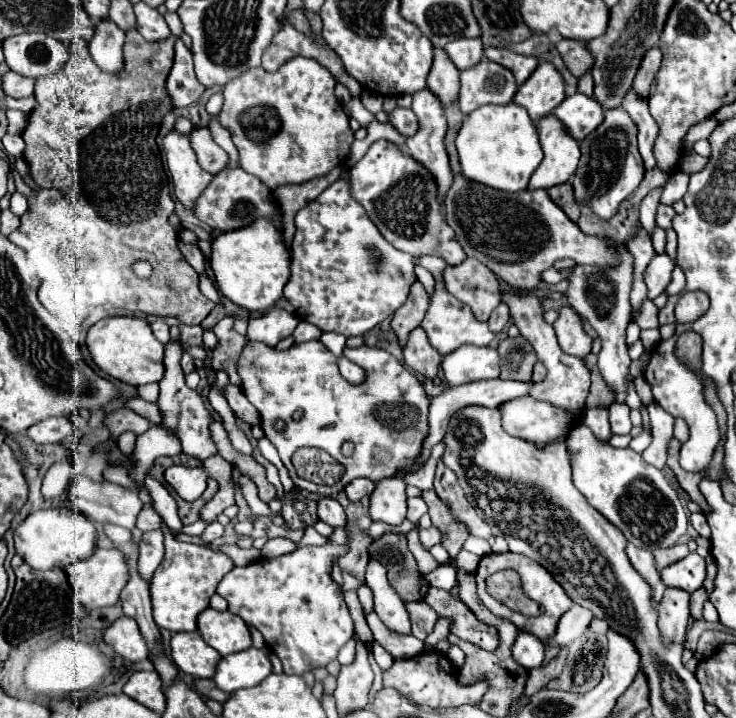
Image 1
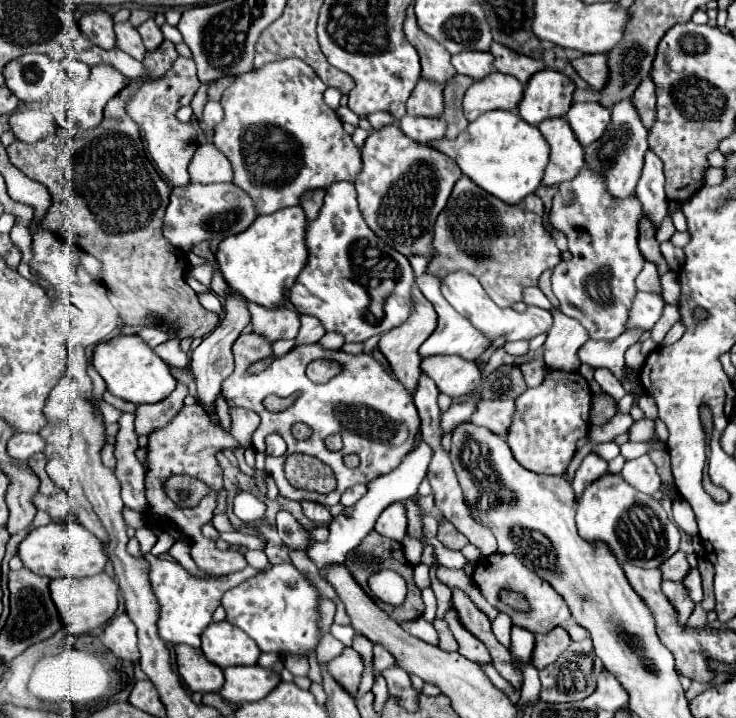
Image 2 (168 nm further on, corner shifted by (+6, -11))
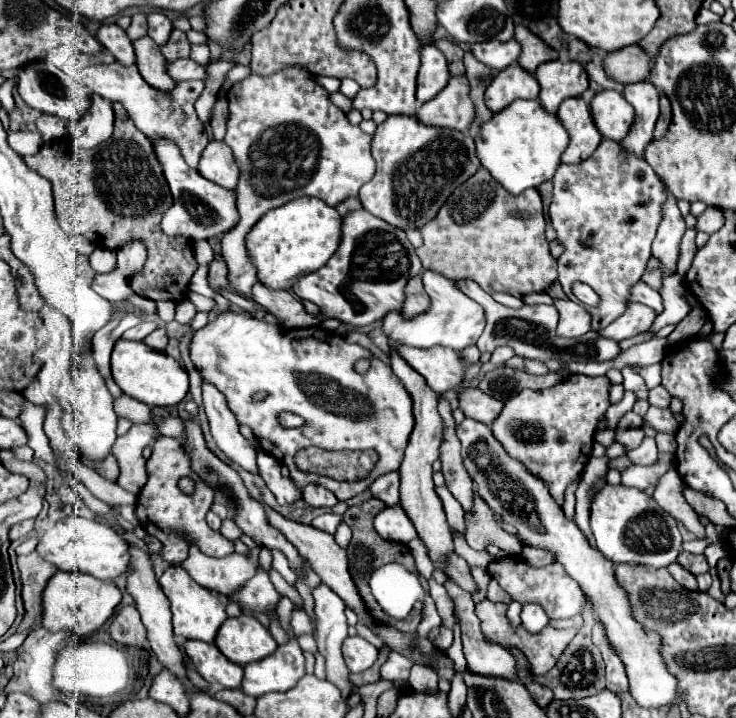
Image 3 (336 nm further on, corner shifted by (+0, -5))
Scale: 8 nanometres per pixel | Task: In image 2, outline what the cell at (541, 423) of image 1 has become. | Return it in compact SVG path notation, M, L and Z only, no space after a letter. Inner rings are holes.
M480 400L472 414L472 422L496 432L498 436L506 436L512 426L514 412L516 404L512 400Z

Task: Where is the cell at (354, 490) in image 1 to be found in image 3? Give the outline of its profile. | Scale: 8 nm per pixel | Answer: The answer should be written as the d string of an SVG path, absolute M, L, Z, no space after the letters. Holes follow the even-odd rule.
M394 470L376 478L374 486L370 486L370 492L374 494L374 498L382 500L386 506L396 506L400 500L398 488L400 488L400 472Z

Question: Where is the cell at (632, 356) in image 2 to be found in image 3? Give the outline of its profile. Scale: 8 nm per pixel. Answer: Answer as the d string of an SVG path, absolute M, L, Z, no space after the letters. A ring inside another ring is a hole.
M630 304L626 308L626 312L622 316L618 316L612 324L608 324L606 328L598 330L600 336L610 338L610 340L624 340L624 338L634 338L644 334L650 324L654 322L654 314L650 314L650 310L646 310L644 306L638 304Z

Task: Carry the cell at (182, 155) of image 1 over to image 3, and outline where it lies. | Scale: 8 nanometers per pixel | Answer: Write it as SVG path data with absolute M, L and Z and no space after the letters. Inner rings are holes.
M118 62L108 64L108 66L106 64L88 66L82 72L82 78L84 78L84 84L94 94L98 94L110 102L124 104L124 108L128 110L134 124L148 138L162 136L162 138L174 140L180 146L180 152L182 152L182 158L186 160L186 164L190 168L198 166L198 160L208 144L208 130L198 120L196 110L194 110L194 102L202 94L204 82L198 82L198 80L180 82L180 84L176 84L176 88L170 94L162 94L160 90L154 90L154 88L150 88L150 84L146 84L146 80L138 74L136 66L118 66Z

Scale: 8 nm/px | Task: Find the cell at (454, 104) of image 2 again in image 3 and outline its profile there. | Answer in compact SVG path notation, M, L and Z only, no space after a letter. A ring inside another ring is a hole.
M440 38L440 40L434 42L434 46L438 46L438 48L446 54L450 74L462 74L462 72L464 72L464 64L462 64L464 50L462 50L456 42L452 42L452 40L448 40L448 38Z

